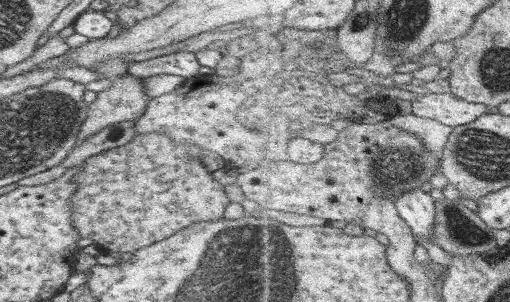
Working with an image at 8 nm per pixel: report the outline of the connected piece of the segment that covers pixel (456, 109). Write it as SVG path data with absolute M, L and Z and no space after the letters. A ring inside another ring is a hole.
M452 92L417 96L411 106L412 114L430 118L454 128L472 123L484 114L488 114L488 106L467 102Z

